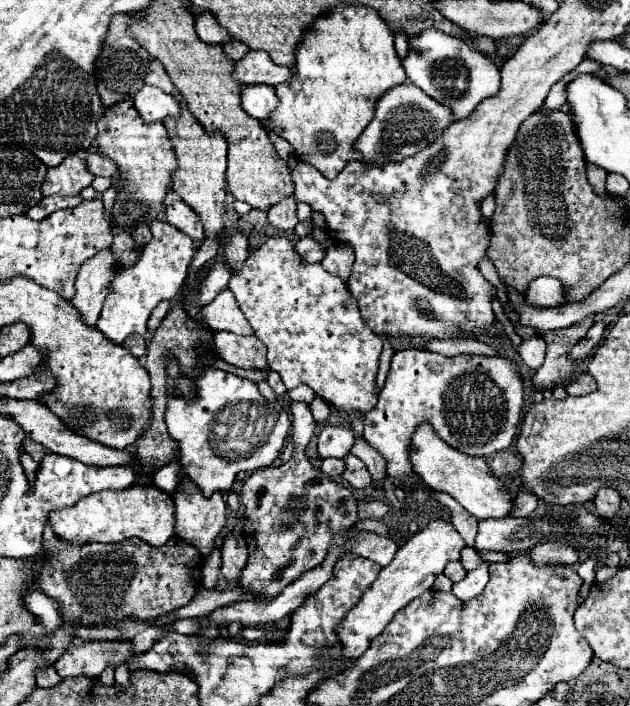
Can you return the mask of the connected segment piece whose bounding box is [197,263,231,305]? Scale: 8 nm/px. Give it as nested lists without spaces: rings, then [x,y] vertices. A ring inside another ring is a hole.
[[[225,263],[213,265],[213,269],[209,271],[209,275],[205,277],[205,281],[203,281],[203,285],[201,285],[201,293],[199,293],[199,299],[197,299],[197,301],[199,301],[201,305],[211,303],[211,301],[215,299],[215,295],[217,295],[221,289],[227,287],[229,277],[231,277],[231,271],[229,271],[229,267],[227,267]]]

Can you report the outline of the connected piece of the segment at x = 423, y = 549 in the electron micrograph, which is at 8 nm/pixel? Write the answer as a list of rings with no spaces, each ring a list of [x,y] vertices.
[[[431,519],[431,523],[423,531],[413,535],[397,551],[397,557],[393,559],[393,563],[389,563],[389,567],[381,569],[377,581],[367,589],[367,593],[363,593],[361,601],[345,615],[343,623],[337,627],[345,657],[355,659],[357,655],[365,653],[371,639],[385,629],[385,625],[393,619],[395,611],[399,611],[415,597],[429,591],[435,581],[435,575],[443,573],[443,569],[449,561],[461,559],[463,547],[465,547],[465,541],[461,539],[461,535],[453,527],[453,523],[447,519]]]

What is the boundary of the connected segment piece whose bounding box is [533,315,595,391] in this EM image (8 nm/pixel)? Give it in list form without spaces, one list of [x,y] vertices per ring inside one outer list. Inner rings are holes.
[[[585,317],[581,323],[573,323],[563,329],[543,331],[541,337],[547,343],[545,363],[533,375],[533,387],[537,391],[551,389],[555,385],[565,385],[575,373],[575,361],[569,359],[569,351],[575,343],[585,337],[585,331],[595,323],[593,317]]]

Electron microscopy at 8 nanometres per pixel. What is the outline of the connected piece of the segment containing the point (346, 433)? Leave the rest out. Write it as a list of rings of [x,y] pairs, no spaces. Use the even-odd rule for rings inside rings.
[[[325,427],[319,435],[317,453],[321,459],[327,457],[345,457],[355,441],[355,435],[351,429],[345,427]]]

